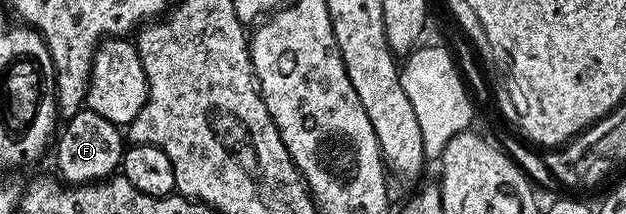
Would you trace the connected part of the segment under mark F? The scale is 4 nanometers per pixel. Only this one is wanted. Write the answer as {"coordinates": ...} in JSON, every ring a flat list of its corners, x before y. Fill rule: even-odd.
{"coordinates":[[86,106,77,114,66,117,65,123,67,125,64,128,62,125,54,145,55,168,59,171,58,179,64,185,94,184,120,171,125,151,125,136,120,125,109,122,109,118,101,118,101,114]]}

